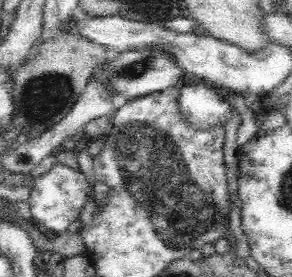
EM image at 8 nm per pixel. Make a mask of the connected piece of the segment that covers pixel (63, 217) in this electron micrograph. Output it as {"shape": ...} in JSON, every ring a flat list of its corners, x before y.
{"shape":[[54,165,46,175,34,179,30,201,27,201,30,203,31,221,40,221,52,231,64,231,80,215,80,209,86,203,88,191,90,191,90,185,82,173,72,171,70,167,64,167,64,165]]}

